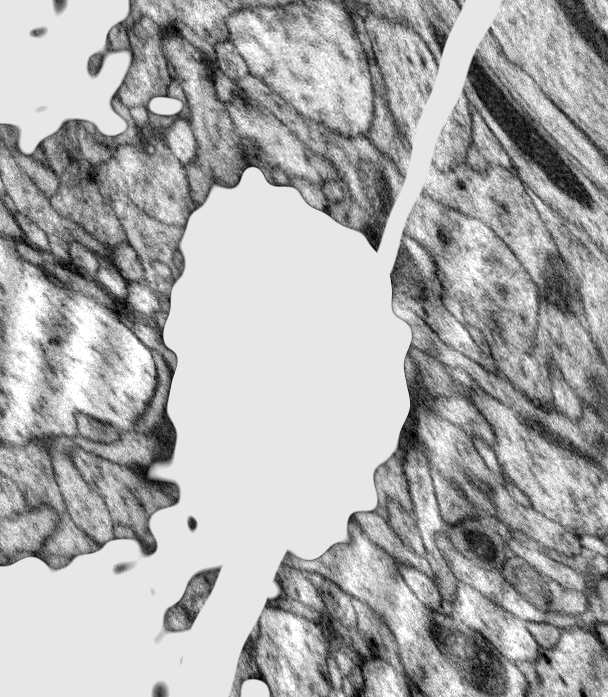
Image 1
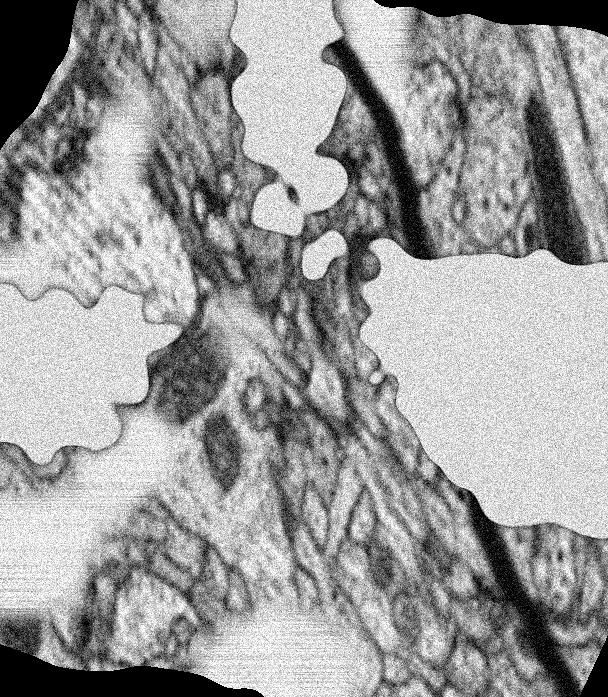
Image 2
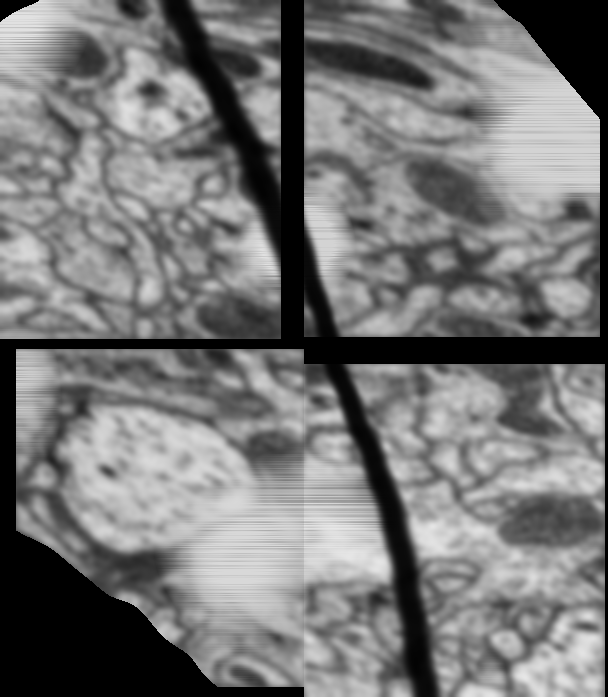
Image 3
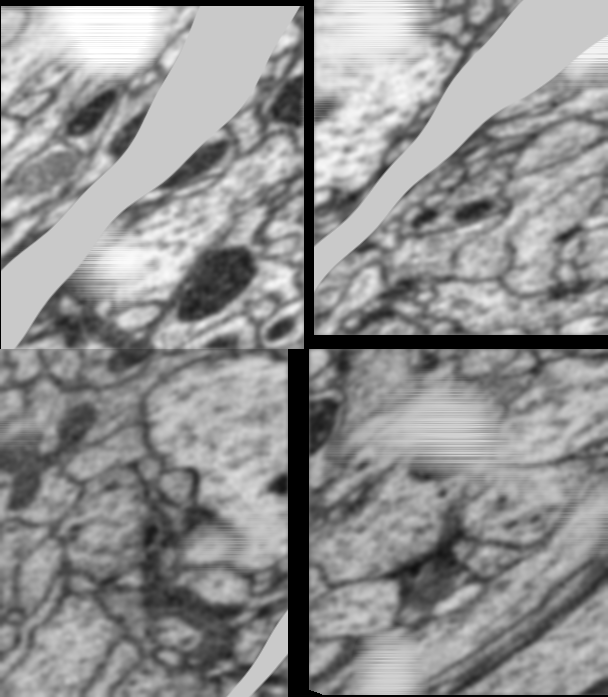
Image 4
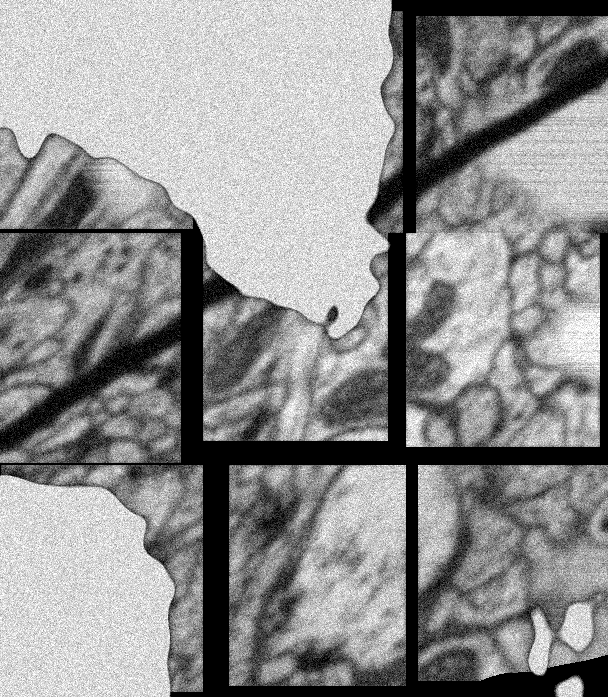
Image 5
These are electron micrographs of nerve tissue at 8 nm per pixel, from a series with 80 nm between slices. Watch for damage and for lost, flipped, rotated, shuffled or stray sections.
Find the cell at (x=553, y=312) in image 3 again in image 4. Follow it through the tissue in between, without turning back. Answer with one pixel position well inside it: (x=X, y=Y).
(x=129, y=320)

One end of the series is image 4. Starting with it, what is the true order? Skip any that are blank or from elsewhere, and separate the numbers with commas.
4, 1, 2, 5, 3

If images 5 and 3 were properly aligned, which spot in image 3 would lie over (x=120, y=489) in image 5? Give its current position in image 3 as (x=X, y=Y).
(x=103, y=248)

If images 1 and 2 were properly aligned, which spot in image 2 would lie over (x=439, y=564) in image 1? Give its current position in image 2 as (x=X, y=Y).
(x=334, y=576)

